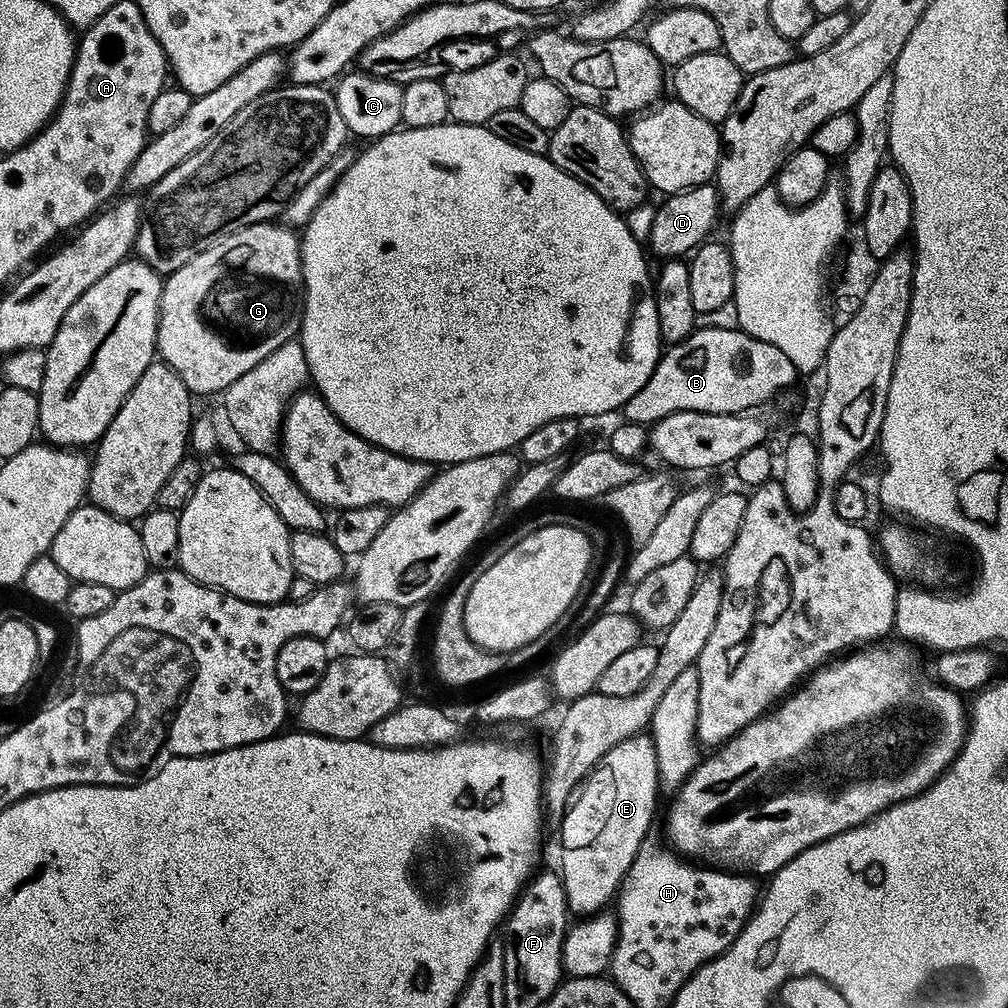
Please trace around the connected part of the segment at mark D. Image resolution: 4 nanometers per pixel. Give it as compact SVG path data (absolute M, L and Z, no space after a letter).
M715 183L699 184L693 188L684 188L680 192L665 195L660 209L652 216L652 225L648 228L648 244L652 252L660 256L661 261L675 260L687 257L696 251L716 228L716 223L722 217L720 193L716 191Z

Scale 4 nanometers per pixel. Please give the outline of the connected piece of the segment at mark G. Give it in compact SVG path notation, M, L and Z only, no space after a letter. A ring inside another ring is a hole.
M280 222L251 224L236 232L231 232L229 236L220 237L209 248L202 250L202 254L190 258L190 262L186 262L186 266L167 273L160 290L160 325L156 331L156 350L159 359L170 365L174 374L178 374L178 378L182 378L182 382L186 382L189 392L197 397L208 396L211 392L220 394L232 383L237 382L238 378L246 374L248 370L253 370L254 366L258 366L268 355L274 354L284 343L291 341L300 331L300 318L303 315L304 275L300 261L300 236Z

